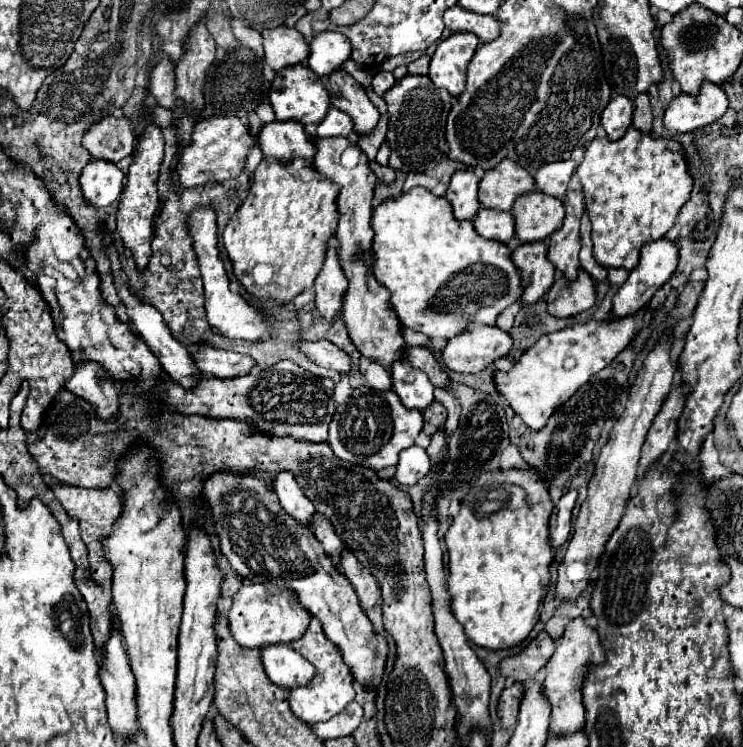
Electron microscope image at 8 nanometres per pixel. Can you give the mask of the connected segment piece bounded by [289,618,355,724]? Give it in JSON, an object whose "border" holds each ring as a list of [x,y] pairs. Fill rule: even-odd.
{"border":[[[317,618],[311,620],[307,632],[303,634],[303,638],[291,642],[291,648],[295,652],[299,652],[305,660],[309,660],[315,666],[315,678],[297,690],[291,690],[291,710],[297,718],[301,718],[307,724],[315,724],[315,722],[325,722],[329,718],[333,718],[335,714],[339,714],[353,698],[355,698],[355,688],[353,688],[353,676],[349,666],[343,662],[343,658],[339,656],[339,650],[335,648],[333,642],[327,640],[327,636],[323,634],[323,628],[319,624]]]}

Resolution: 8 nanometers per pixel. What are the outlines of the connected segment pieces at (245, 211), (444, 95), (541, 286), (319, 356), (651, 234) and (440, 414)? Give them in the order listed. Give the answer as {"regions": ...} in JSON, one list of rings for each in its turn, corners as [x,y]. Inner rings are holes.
{"regions":[[[[263,158],[251,176],[251,186],[243,204],[235,210],[223,230],[225,248],[233,262],[233,272],[245,290],[253,296],[273,296],[277,302],[289,302],[305,288],[313,286],[319,274],[327,242],[337,230],[337,196],[339,186],[323,178],[307,160],[295,158],[295,162],[281,164],[275,158]]],[[[379,72],[373,78],[373,90],[377,96],[385,96],[387,102],[389,112],[387,142],[391,146],[389,166],[405,174],[433,170],[439,164],[439,160],[449,152],[445,140],[445,120],[451,110],[451,94],[447,90],[435,88],[429,76],[407,74],[405,78],[395,82],[391,72]]],[[[545,242],[521,244],[513,250],[511,258],[517,270],[521,270],[523,286],[523,298],[519,298],[521,306],[535,304],[539,298],[547,294],[555,280],[555,268],[547,260],[547,244]]],[[[327,340],[303,342],[301,348],[305,350],[305,354],[317,366],[323,366],[323,368],[329,368],[329,370],[337,370],[339,374],[347,374],[347,370],[351,370],[349,354],[345,354],[345,350],[341,350],[339,346],[327,342]]],[[[625,96],[611,98],[601,114],[601,126],[605,128],[607,138],[595,138],[587,146],[585,160],[577,168],[593,224],[593,254],[603,268],[633,270],[639,264],[641,248],[647,242],[661,240],[675,224],[675,218],[687,202],[693,186],[683,152],[673,150],[665,138],[643,134],[633,128],[633,110],[633,102]]],[[[433,402],[433,404],[423,412],[423,418],[425,418],[423,432],[431,438],[431,434],[435,434],[435,430],[439,430],[439,426],[443,426],[443,422],[445,422],[445,418],[447,418],[447,410],[445,410],[439,402]]]]}

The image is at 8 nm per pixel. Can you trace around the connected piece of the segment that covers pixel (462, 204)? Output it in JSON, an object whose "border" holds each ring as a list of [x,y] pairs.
{"border":[[[459,170],[451,178],[445,198],[451,202],[457,220],[473,220],[473,216],[479,212],[477,186],[479,178],[473,174],[473,170]]]}

